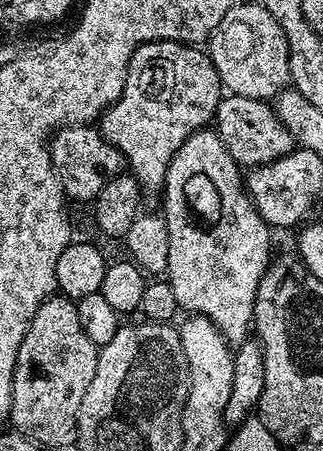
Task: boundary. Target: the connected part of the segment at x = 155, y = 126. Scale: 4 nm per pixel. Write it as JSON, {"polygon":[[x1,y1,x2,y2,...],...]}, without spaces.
{"polygon":[[148,42,139,47,131,56,129,61,129,71,127,72,127,84,123,88,123,92,119,96,119,100,113,103,99,119,99,129,102,137,117,149,125,157,128,169,134,178,140,182,146,191,157,190,160,191,165,185,165,177,169,171,171,160,175,156,175,152,179,152,179,148,196,132,196,130,206,129,214,121,217,106,221,103,223,97,223,87,221,85,221,78,217,75,217,70,213,66,213,60,209,57,204,49,198,48,193,44,186,44,184,42]]}

